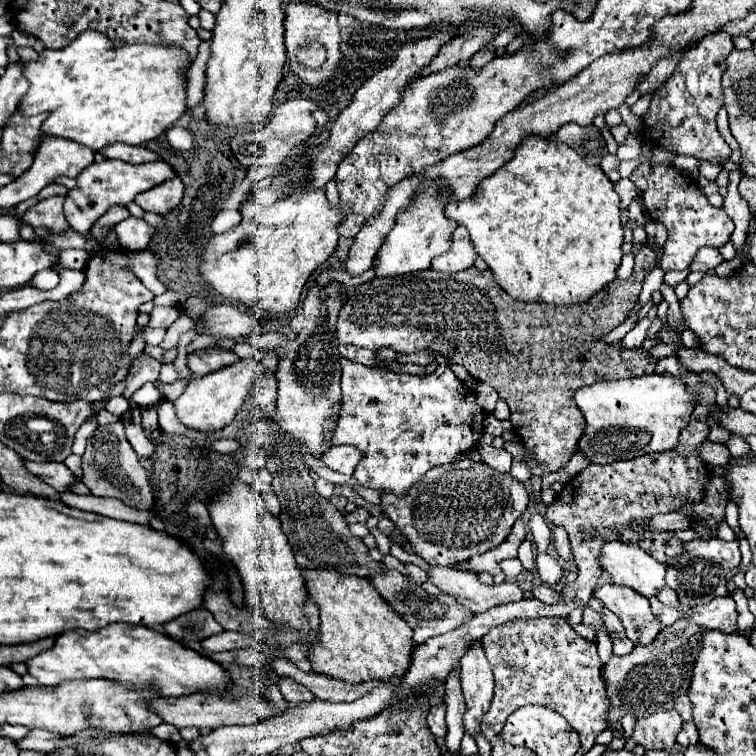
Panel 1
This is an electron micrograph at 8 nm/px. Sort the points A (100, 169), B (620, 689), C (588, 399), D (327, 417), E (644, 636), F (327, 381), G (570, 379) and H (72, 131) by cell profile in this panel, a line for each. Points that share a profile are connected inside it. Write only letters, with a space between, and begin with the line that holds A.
A
B
C
D F
E
G
H

